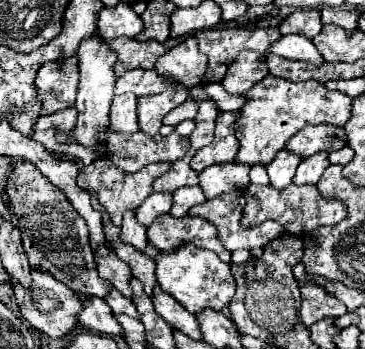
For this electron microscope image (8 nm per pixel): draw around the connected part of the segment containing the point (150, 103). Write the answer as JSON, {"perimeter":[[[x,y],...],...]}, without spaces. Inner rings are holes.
{"perimeter":[[[176,88],[176,90],[166,90],[162,94],[154,94],[154,96],[144,96],[138,98],[138,120],[140,120],[140,130],[156,136],[164,116],[174,110],[176,106],[180,106],[184,100],[188,98],[188,90],[186,88]]]}

